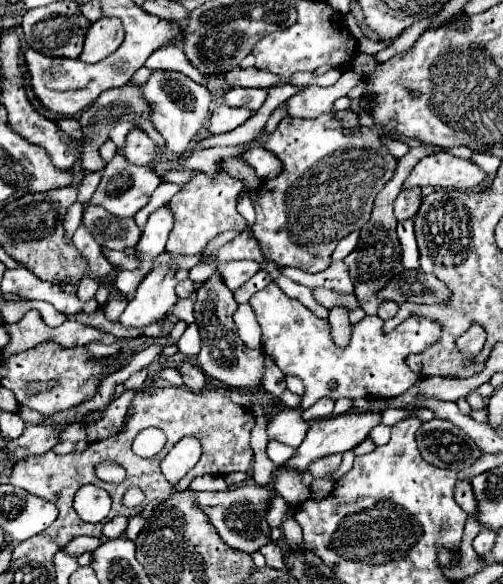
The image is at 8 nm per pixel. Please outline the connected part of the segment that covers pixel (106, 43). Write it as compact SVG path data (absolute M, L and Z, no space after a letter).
M99 18L91 24L79 60L93 64L113 54L123 42L119 18Z

